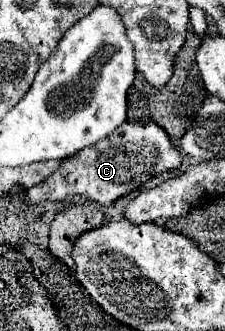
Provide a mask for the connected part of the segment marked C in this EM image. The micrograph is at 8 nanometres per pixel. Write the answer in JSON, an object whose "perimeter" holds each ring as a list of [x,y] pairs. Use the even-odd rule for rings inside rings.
{"perimeter":[[[124,123],[122,127],[114,129],[110,137],[98,141],[96,145],[68,157],[62,167],[55,171],[40,185],[26,191],[30,203],[40,203],[46,199],[62,201],[68,195],[84,195],[86,199],[100,195],[100,205],[110,207],[116,199],[128,195],[130,191],[138,189],[142,183],[152,179],[158,173],[174,171],[182,165],[180,151],[172,145],[166,131],[156,125],[140,125],[140,123]]]}

